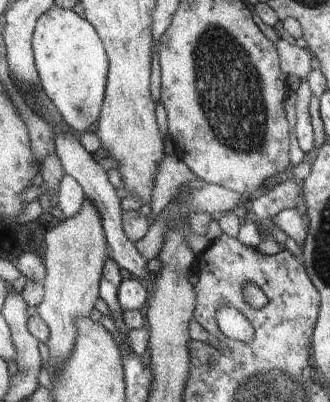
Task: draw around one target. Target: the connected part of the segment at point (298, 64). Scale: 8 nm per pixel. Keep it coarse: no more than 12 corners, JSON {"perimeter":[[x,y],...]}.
{"perimeter":[[281,37],[274,43],[286,77],[306,80],[312,70],[310,51]]}

